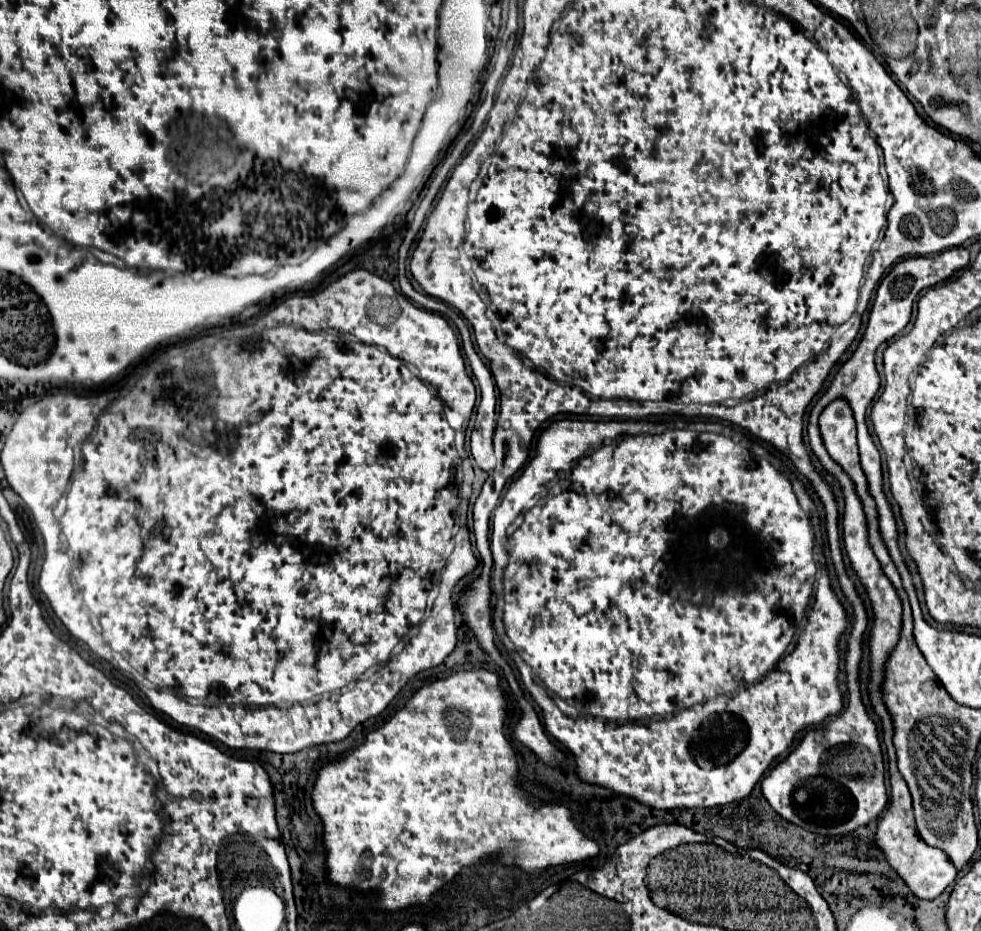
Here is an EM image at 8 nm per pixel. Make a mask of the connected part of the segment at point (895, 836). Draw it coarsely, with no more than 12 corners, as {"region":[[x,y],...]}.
{"region":[[889,757],[891,803],[871,847],[915,893],[931,901],[957,873],[919,837],[911,795]]}

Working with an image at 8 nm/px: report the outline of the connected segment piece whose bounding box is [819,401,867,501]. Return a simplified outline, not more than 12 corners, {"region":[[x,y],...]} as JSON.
{"region":[[835,401],[821,413],[821,439],[855,483],[859,501],[867,479],[851,409]]}

